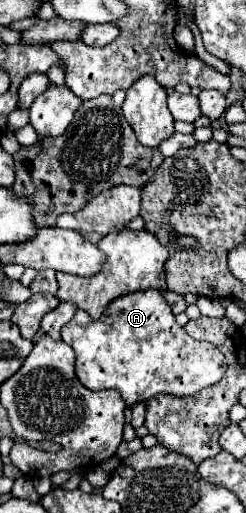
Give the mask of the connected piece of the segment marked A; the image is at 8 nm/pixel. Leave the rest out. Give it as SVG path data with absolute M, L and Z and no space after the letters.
M135 291L133 295L125 295L125 299L113 299L113 303L109 303L109 307L105 309L105 315L101 315L101 319L97 321L85 315L85 311L77 311L75 317L61 329L61 339L71 345L77 355L77 379L91 391L119 391L129 407L135 403L143 403L159 393L179 399L195 395L201 389L217 383L225 375L227 367L225 355L221 355L217 347L205 341L191 339L183 331L183 327L175 323L175 315L171 313L171 307L161 291Z

